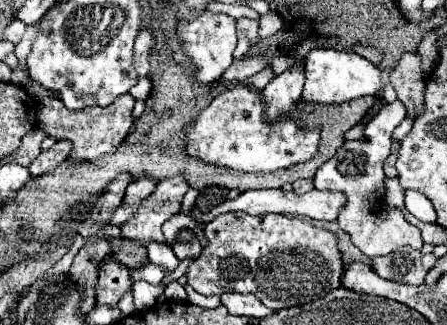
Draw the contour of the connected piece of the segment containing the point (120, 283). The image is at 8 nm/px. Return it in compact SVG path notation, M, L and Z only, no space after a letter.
M106 255L106 265L102 265L96 283L96 303L98 305L116 305L122 295L130 289L130 269L114 259L114 255Z

